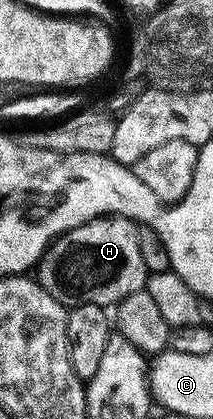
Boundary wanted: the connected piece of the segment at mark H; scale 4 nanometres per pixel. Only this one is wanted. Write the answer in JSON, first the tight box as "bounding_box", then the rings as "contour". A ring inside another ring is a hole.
{"bounding_box":[35,215,146,306],"contour":[[[106,215],[96,217],[79,227],[69,229],[61,236],[53,238],[45,249],[44,255],[35,266],[35,279],[60,305],[99,305],[116,306],[127,295],[144,289],[146,279],[145,264],[139,251],[139,235],[137,225],[125,217]]]}

